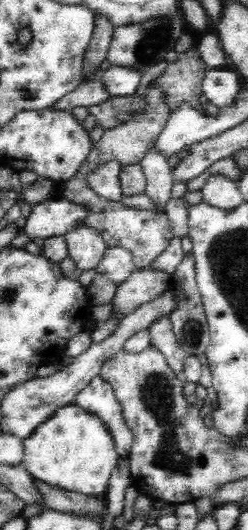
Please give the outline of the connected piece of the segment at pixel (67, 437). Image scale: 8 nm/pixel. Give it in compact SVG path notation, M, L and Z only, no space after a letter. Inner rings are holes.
M73 404L60 407L31 436L24 439L21 464L35 482L41 481L53 488L103 498L118 460L113 437L103 421Z

